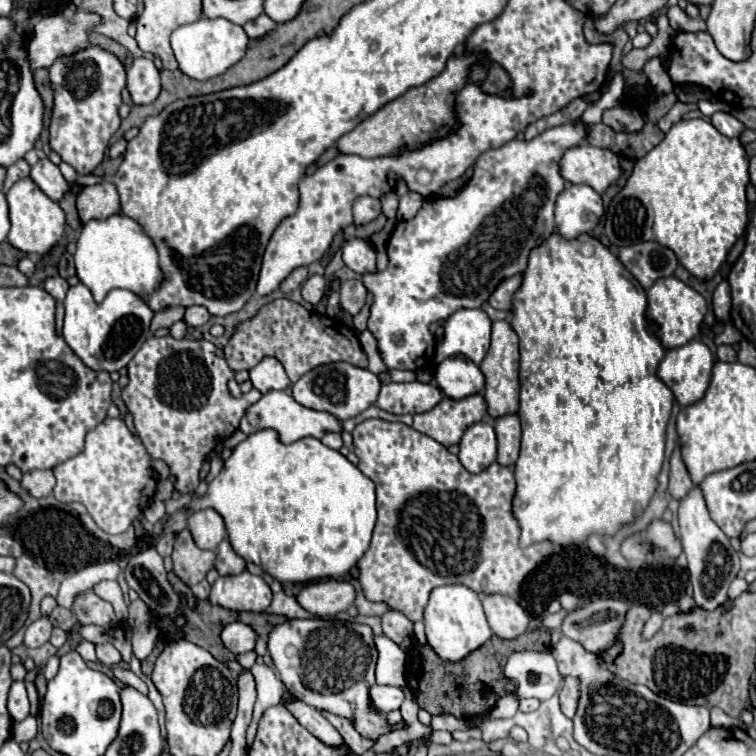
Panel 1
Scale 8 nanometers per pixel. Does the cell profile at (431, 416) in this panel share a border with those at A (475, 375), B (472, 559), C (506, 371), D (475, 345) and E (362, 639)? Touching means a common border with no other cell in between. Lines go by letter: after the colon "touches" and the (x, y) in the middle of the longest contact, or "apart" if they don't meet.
A: touches (463, 397)
B: touches (429, 436)
C: touches (486, 404)
D: apart
E: apart

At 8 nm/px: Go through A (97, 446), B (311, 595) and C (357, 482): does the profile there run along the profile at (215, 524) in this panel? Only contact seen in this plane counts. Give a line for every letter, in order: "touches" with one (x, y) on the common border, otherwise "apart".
A: apart
B: apart
C: touches (217, 513)

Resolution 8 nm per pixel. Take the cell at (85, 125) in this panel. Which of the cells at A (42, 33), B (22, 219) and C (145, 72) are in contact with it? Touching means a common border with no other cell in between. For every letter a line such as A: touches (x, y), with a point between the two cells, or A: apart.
A: touches (69, 55)
B: apart
C: touches (126, 76)

